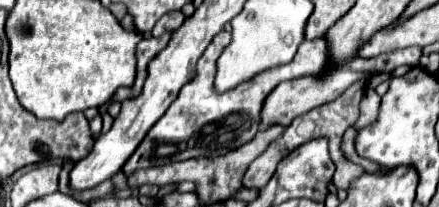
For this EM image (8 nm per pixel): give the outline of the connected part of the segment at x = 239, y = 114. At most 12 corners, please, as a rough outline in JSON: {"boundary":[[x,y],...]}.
{"boundary":[[225,30],[167,114],[125,162],[139,168],[223,156],[251,142],[279,82],[335,66],[325,38],[289,64],[217,94]]}

